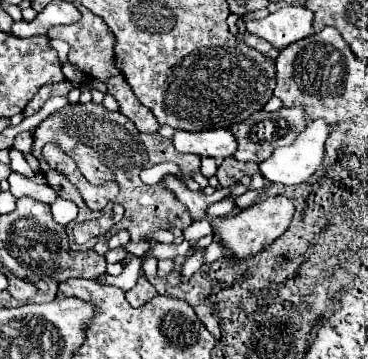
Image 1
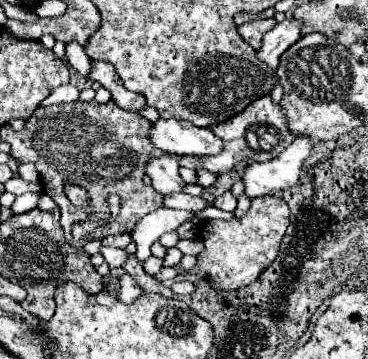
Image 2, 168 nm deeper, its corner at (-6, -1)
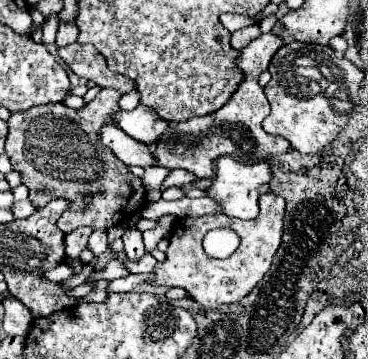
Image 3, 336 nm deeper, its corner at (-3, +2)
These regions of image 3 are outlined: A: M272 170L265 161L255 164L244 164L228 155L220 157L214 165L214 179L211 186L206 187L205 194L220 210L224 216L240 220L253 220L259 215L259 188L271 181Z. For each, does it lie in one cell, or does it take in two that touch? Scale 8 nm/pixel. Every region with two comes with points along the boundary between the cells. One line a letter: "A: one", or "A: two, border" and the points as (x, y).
A: one

